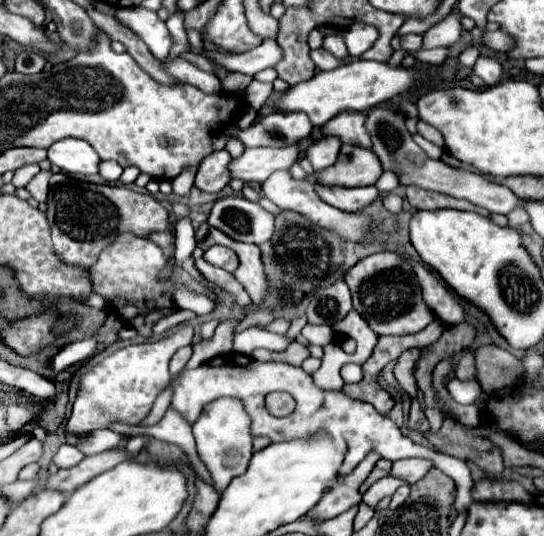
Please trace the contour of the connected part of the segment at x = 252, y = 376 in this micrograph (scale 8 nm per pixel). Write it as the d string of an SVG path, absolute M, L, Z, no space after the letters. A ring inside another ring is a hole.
M230 352L230 354L216 356L194 370L184 370L178 378L170 382L170 386L172 386L170 408L182 414L182 418L188 424L194 424L198 420L198 416L202 414L202 408L208 402L214 402L224 396L240 398L244 402L244 410L248 410L248 416L252 418L252 436L266 436L270 438L270 442L290 442L290 440L310 438L312 434L330 432L334 428L344 440L350 442L350 456L344 458L338 470L338 476L350 474L354 466L358 466L358 462L362 462L366 454L372 450L376 450L380 458L390 460L390 462L400 460L400 458L426 458L456 482L454 506L458 512L466 510L474 502L472 498L474 480L470 476L466 462L448 454L440 454L434 448L424 448L420 444L414 444L410 438L402 436L398 426L388 416L378 414L372 404L354 400L340 390L328 392L328 390L318 388L312 382L310 374L306 374L302 368L294 368L284 362L256 362L250 356ZM268 392L288 392L296 400L294 412L286 418L274 418L272 414L268 414L268 410L264 408L264 396Z

